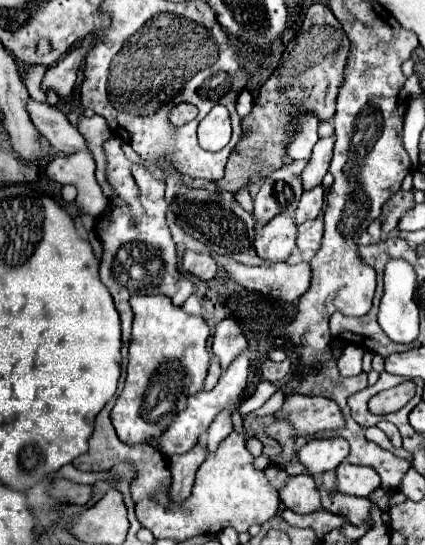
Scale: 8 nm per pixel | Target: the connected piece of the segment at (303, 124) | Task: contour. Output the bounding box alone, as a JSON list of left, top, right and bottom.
[288,114,318,160]

